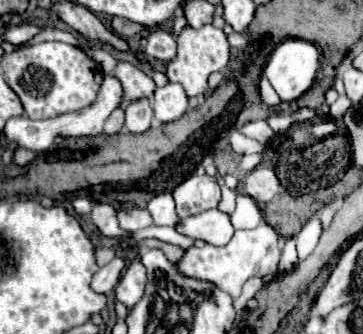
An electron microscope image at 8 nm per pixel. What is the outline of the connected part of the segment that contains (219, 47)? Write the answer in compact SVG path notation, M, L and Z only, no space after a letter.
M212 24L202 26L200 30L194 30L192 26L184 26L184 30L176 36L178 42L178 52L176 58L168 62L168 80L178 82L184 86L188 96L202 96L208 90L208 76L212 72L220 72L228 64L228 42L226 34Z

